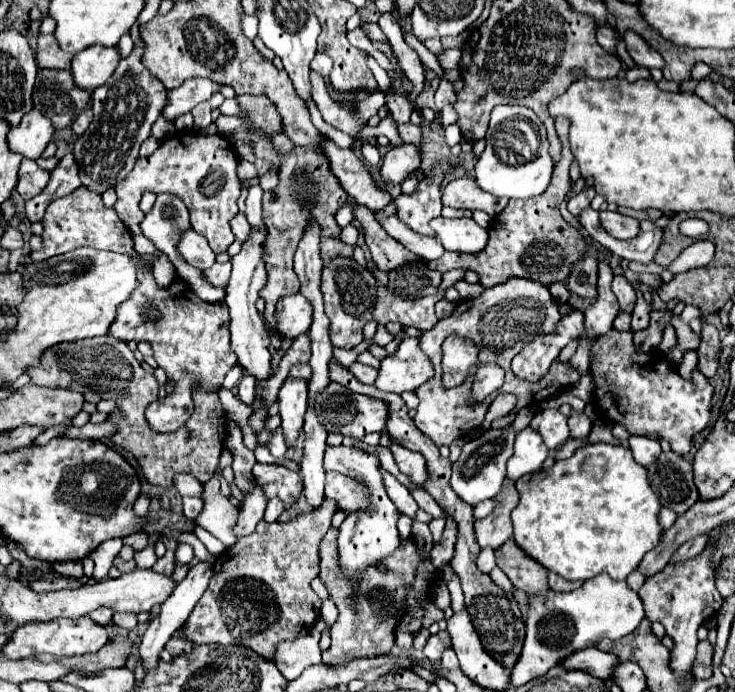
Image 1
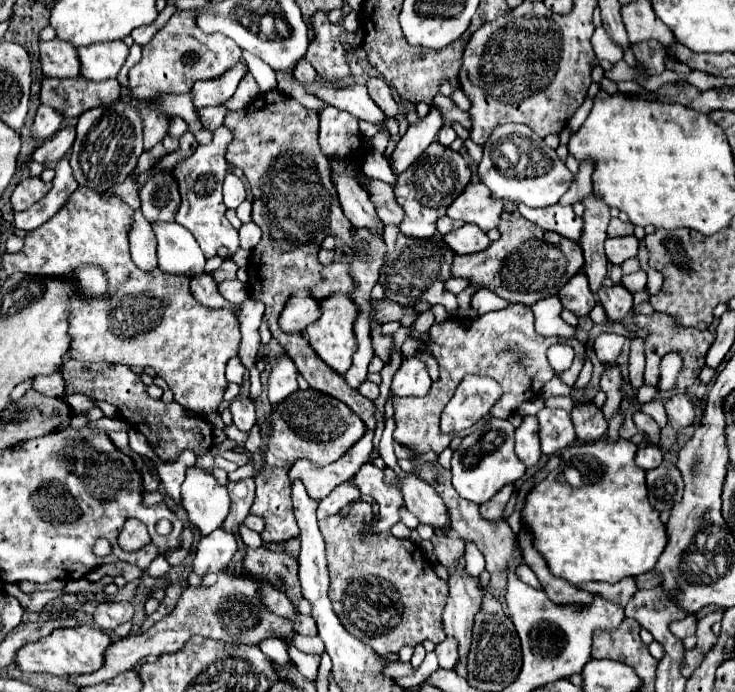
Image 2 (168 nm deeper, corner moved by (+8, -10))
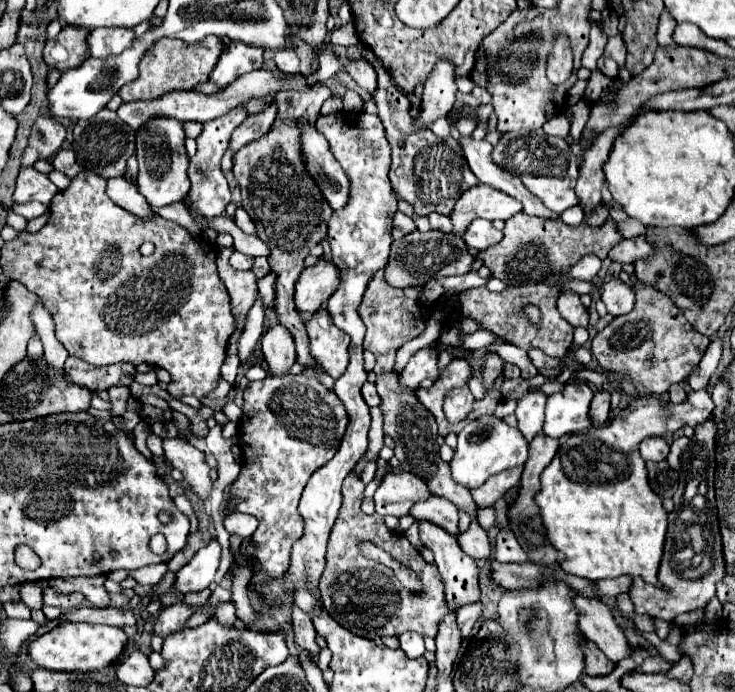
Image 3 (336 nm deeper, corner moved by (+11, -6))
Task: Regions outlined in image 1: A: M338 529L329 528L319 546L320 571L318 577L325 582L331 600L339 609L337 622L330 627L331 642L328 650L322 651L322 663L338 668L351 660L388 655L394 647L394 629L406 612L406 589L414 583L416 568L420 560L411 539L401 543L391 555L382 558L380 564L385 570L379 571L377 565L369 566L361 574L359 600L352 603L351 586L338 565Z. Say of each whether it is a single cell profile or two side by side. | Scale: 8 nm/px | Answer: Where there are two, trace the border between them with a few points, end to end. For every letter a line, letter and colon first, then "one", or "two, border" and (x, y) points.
A: one

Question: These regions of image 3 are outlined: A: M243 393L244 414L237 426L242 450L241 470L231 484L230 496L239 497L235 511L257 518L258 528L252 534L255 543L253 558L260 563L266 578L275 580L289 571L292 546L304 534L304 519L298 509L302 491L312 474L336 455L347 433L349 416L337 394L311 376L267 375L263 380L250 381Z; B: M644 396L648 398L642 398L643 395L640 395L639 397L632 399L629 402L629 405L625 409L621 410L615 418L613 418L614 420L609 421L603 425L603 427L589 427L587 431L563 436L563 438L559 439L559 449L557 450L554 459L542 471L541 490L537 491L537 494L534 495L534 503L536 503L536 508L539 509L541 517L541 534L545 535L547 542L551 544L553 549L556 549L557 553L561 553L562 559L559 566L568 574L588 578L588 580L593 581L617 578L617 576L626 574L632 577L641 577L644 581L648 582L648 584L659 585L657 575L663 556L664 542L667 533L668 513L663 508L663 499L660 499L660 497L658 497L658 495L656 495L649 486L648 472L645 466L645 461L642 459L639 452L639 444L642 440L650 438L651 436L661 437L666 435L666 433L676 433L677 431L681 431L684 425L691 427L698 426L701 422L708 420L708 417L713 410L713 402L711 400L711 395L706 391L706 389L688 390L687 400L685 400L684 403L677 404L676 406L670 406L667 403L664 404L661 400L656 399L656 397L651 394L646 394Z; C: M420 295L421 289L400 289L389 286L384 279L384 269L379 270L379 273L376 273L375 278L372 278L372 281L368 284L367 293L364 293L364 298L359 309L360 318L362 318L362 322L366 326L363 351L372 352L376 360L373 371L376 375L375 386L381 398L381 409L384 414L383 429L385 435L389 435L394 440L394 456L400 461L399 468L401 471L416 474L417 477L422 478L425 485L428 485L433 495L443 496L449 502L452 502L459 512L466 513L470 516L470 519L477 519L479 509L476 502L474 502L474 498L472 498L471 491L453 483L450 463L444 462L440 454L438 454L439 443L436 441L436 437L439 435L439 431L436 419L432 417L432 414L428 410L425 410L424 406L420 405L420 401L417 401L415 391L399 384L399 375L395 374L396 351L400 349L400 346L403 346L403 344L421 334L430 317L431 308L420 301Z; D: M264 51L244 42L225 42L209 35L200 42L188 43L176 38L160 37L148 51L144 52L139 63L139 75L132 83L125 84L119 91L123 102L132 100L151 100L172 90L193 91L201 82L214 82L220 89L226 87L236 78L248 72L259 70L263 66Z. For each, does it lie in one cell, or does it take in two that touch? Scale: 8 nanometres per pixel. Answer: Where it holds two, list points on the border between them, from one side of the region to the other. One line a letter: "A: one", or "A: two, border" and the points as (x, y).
A: one
B: one
C: one
D: two, border (226, 42), (223, 51), (212, 66), (211, 72), (208, 75), (209, 80)

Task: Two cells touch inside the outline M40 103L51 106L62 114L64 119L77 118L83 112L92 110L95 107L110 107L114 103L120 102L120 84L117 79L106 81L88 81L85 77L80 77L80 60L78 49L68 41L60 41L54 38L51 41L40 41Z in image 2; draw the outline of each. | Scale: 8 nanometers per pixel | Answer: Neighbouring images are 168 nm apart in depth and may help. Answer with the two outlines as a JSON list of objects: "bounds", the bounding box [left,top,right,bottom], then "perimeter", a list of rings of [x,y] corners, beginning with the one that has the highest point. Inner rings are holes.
[{"bounds":[40,38,80,78],"perimeter":[[[54,38],[51,41],[40,41],[41,75],[53,78],[76,78],[80,76],[78,49],[68,41]]]},{"bounds":[40,77,120,119],"perimeter":[[[41,77],[40,103],[51,106],[64,119],[77,118],[95,107],[110,107],[120,102],[120,84],[117,79],[88,81],[85,77]]]}]

